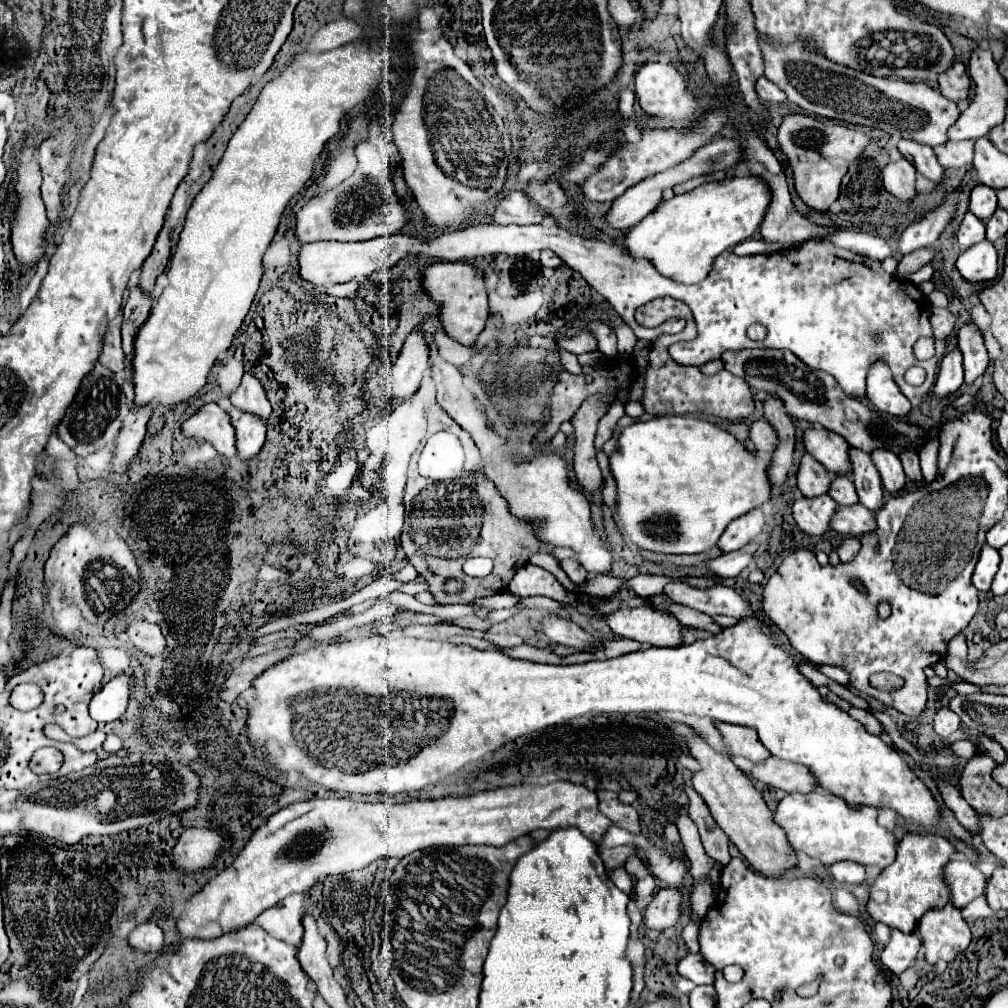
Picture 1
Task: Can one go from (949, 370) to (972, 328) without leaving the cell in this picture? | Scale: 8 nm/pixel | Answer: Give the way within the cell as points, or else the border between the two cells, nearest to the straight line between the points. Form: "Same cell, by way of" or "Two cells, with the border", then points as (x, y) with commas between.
Two cells, with the border (956, 346), (957, 348), (959, 348), (963, 355), (965, 383)

